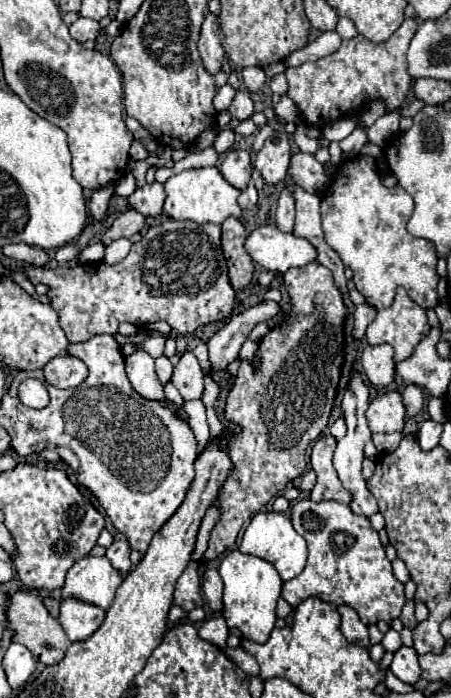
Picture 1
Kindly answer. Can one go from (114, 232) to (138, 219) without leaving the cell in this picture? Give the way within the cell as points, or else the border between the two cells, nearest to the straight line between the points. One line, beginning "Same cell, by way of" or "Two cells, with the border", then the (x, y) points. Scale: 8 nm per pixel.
Same cell, by way of (126, 222)

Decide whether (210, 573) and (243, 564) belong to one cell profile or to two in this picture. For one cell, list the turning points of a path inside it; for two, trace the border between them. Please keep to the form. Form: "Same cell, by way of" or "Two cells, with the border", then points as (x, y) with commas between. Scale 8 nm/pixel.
Two cells, with the border (218, 569), (219, 575), (221, 576), (221, 579), (224, 583), (222, 609), (219, 614)

